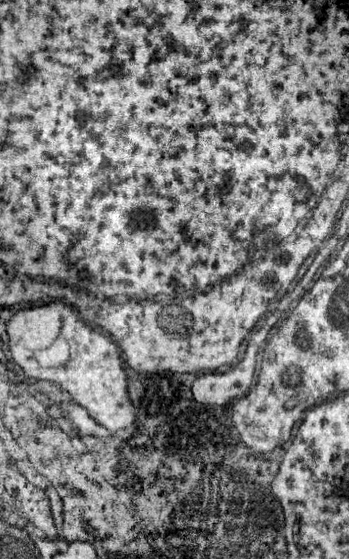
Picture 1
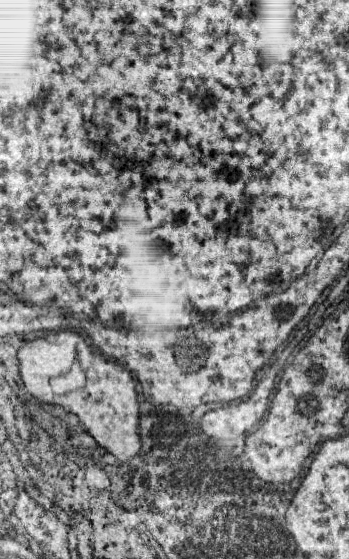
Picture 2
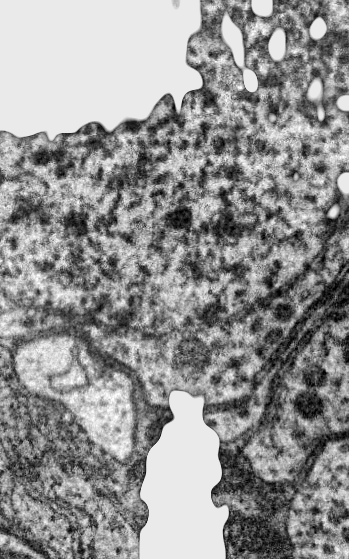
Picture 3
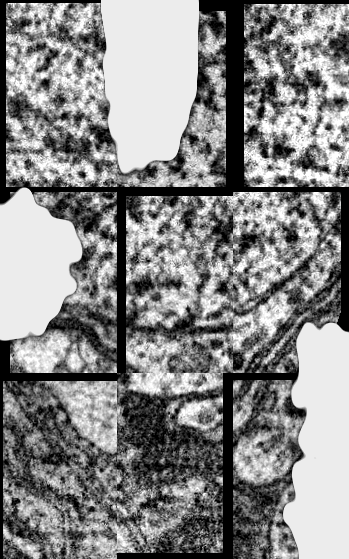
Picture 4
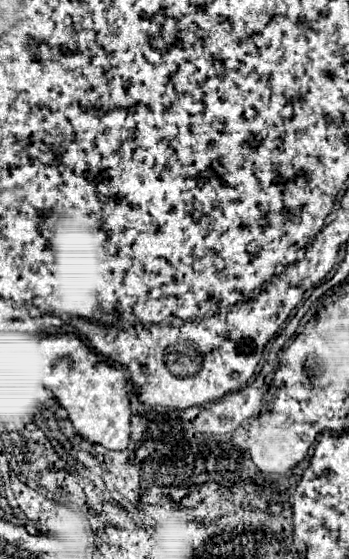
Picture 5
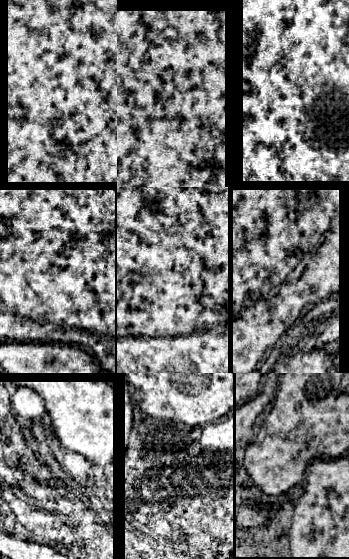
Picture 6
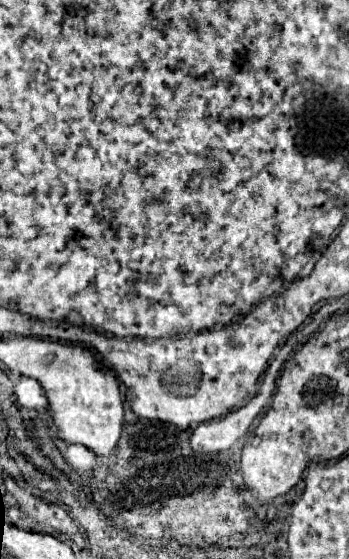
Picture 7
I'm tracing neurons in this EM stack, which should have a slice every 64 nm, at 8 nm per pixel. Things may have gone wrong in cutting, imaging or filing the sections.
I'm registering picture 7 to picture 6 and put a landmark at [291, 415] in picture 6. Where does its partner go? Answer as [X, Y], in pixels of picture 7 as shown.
[288, 417]

